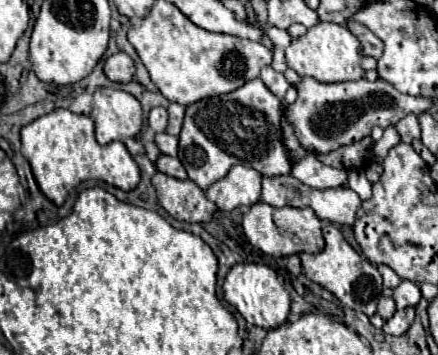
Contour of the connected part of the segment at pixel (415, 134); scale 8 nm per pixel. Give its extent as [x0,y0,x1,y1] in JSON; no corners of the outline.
[394,114,420,144]

